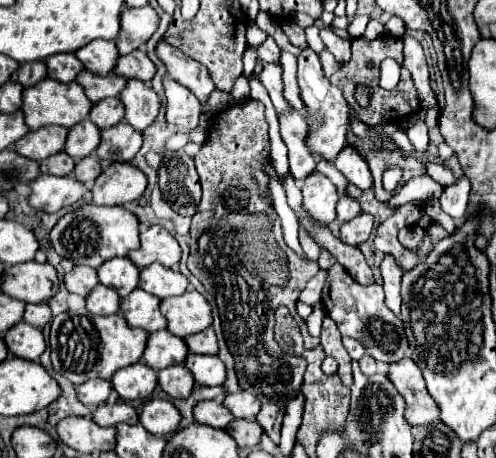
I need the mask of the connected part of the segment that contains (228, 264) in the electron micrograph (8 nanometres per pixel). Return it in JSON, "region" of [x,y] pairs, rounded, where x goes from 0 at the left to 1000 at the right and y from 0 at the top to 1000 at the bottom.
{"region":[[[500,218],[488,227],[472,227],[452,249],[440,249],[431,258],[427,275],[419,279],[419,301],[407,328],[399,332],[399,341],[391,341],[411,428],[407,441],[399,445],[399,463],[387,472],[383,528],[379,528],[383,533],[379,585],[411,620],[415,633],[427,633],[423,642],[431,646],[435,668],[444,677],[456,747],[476,786],[480,834],[488,852],[504,852],[520,865],[520,873],[528,878],[528,895],[520,900],[516,913],[528,926],[532,943],[552,965],[565,965],[569,908],[581,878],[593,873],[605,852],[617,786],[597,773],[577,773],[552,742],[552,677],[560,668],[577,668],[597,699],[607,697],[597,681],[597,655],[613,633],[617,616],[641,594],[641,576],[613,572],[601,555],[593,555],[577,537],[560,467],[544,450],[536,450],[528,432],[520,432],[520,406],[512,406],[512,389],[504,389],[496,362],[524,367],[524,358],[540,349],[540,336],[544,336],[540,271],[532,258],[532,231],[524,223]]]}

